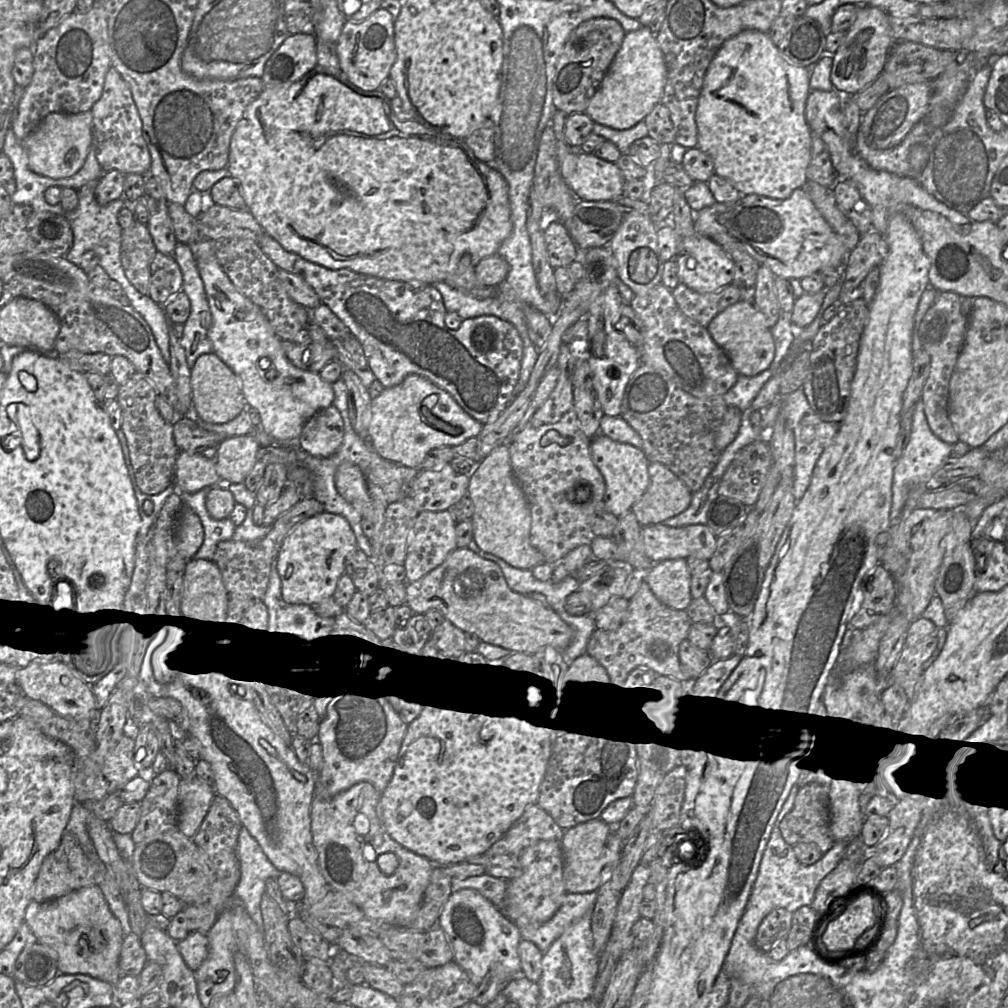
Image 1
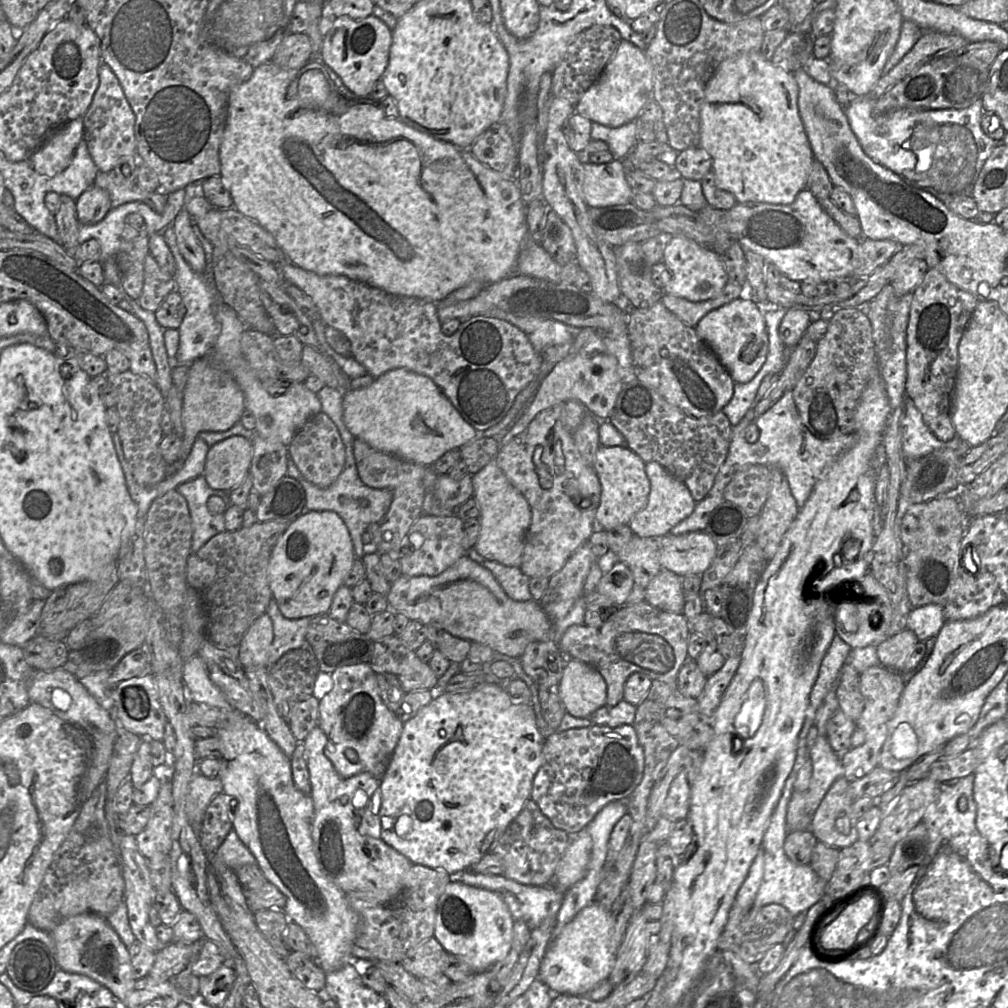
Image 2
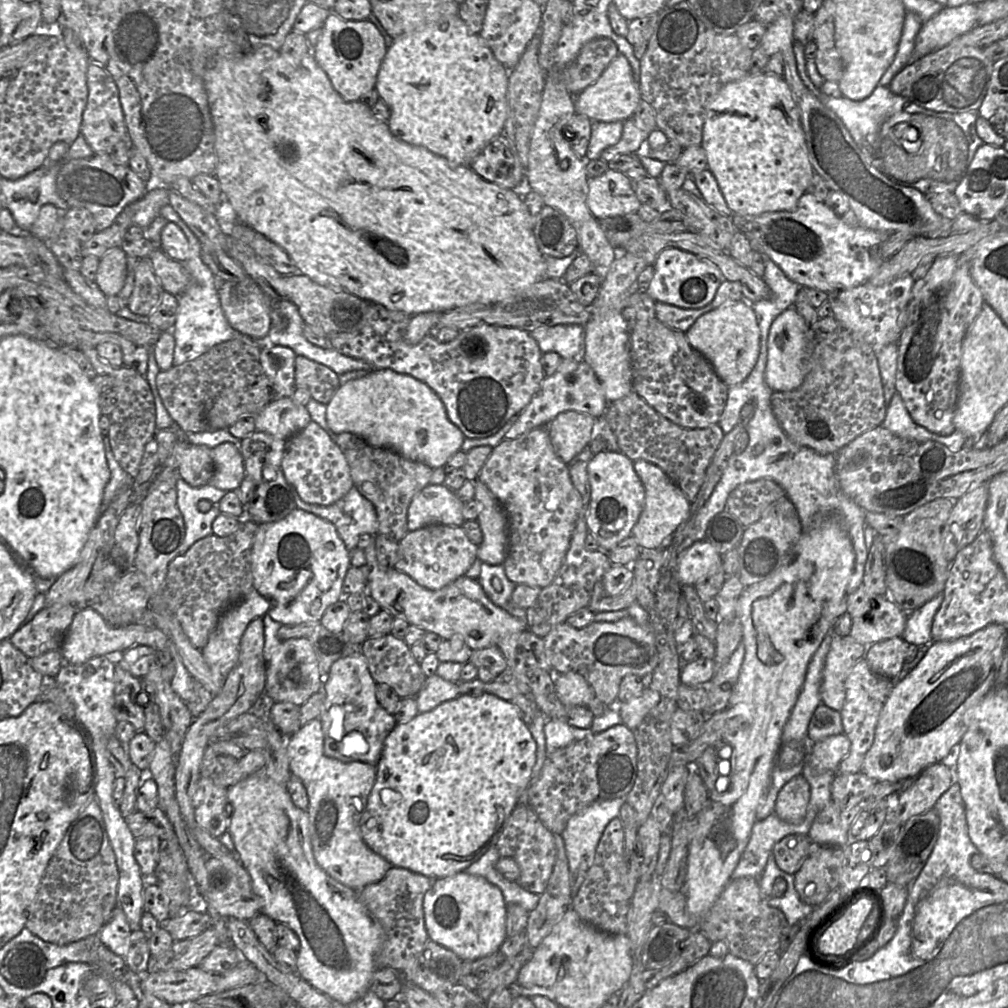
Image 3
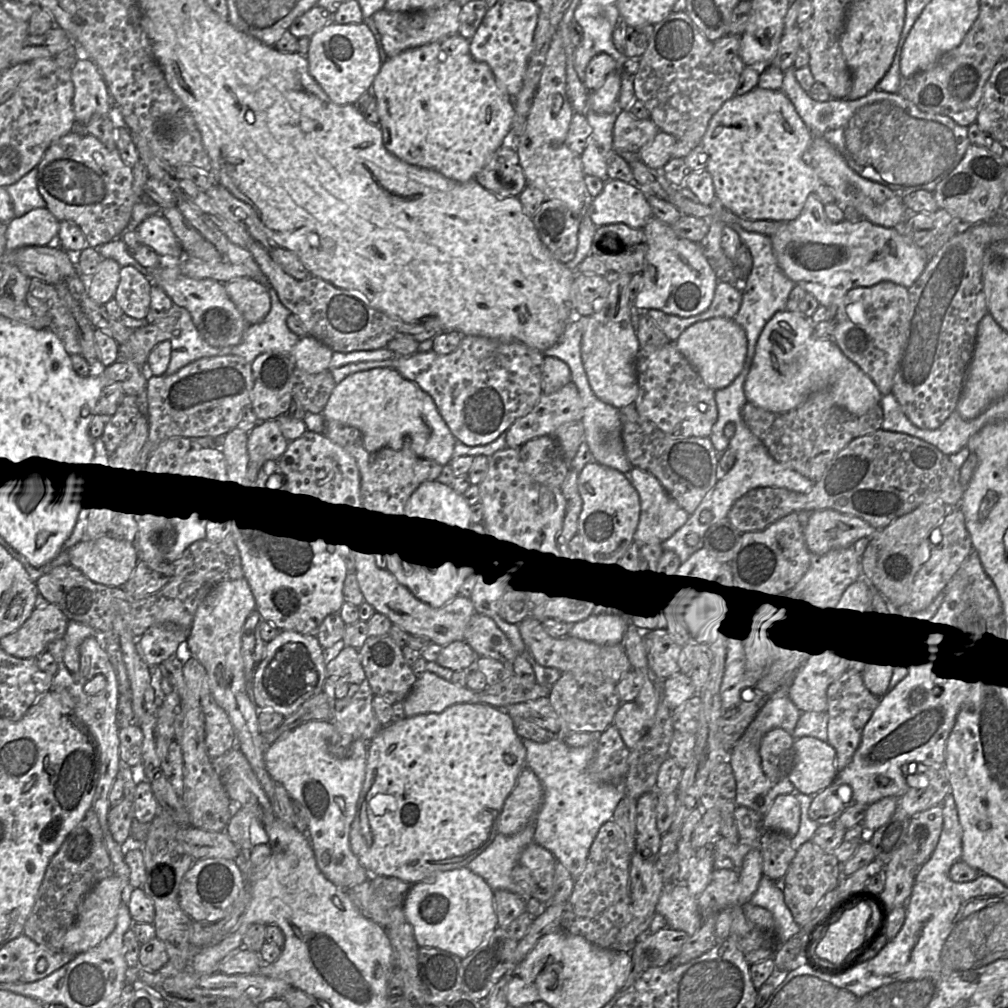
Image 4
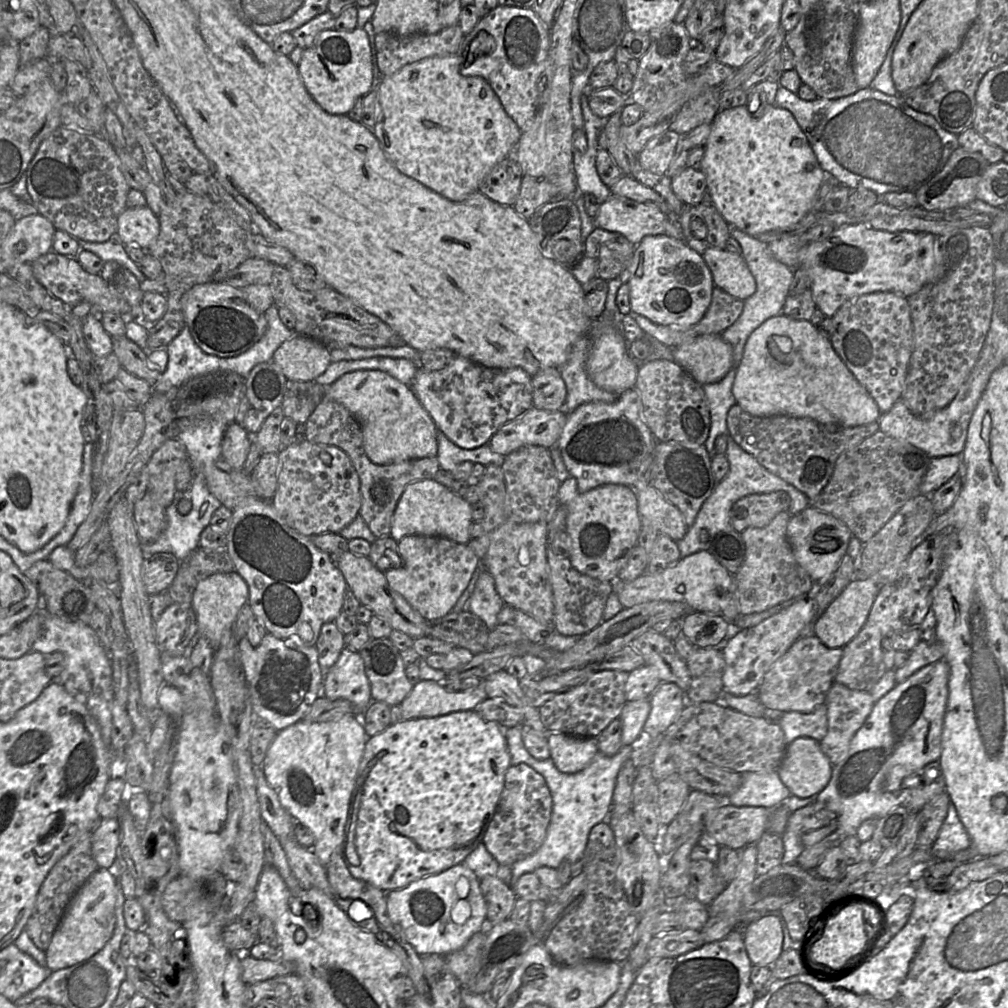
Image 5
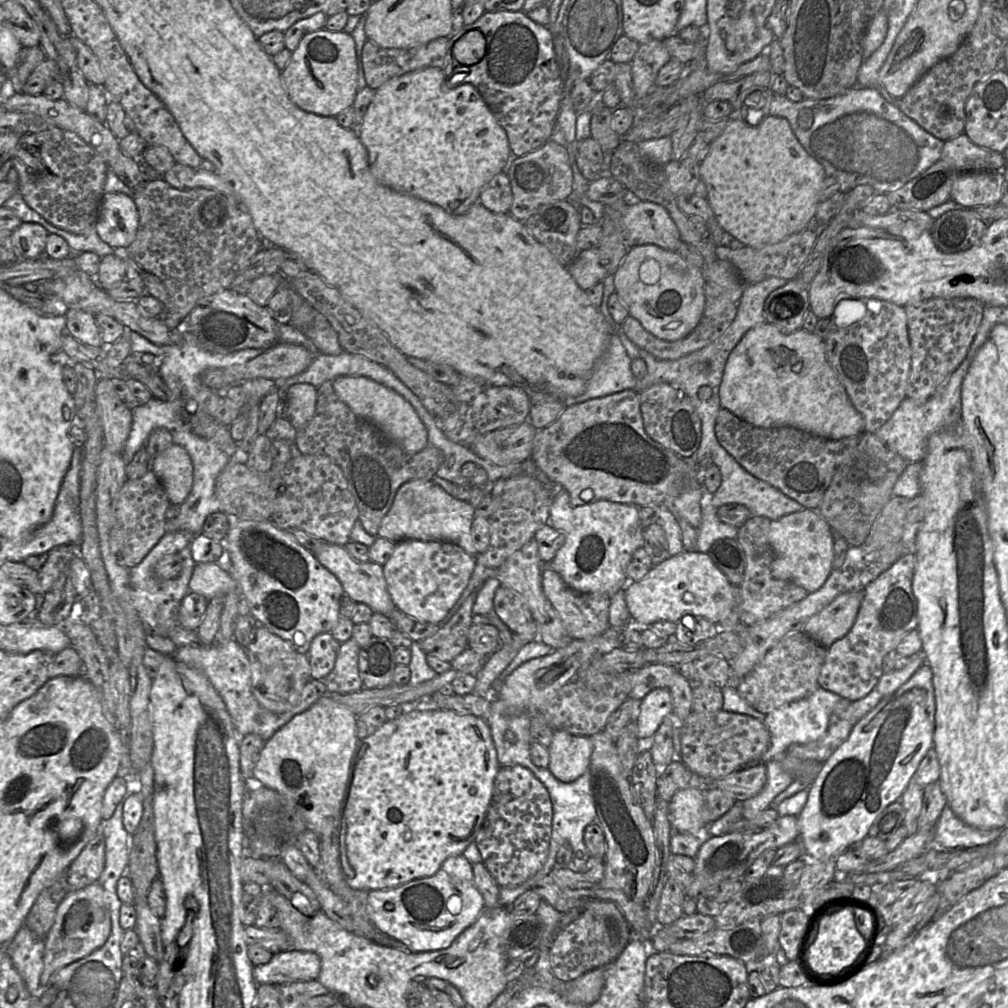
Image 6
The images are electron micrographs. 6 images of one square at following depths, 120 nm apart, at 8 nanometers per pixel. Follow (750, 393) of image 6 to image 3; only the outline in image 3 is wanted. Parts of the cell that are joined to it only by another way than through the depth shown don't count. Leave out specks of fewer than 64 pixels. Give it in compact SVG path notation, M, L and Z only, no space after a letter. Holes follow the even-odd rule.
M788 308L772 323L768 335L768 360L765 370L765 381L774 392L791 391L799 387L808 371L811 354L811 343L804 319L795 310Z

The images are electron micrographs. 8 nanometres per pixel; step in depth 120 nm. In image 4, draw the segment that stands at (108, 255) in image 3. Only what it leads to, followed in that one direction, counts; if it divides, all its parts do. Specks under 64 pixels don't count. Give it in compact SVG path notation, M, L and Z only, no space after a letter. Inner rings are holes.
M102 259L97 272L88 279L86 293L98 304L113 299L120 280L121 266L113 259Z

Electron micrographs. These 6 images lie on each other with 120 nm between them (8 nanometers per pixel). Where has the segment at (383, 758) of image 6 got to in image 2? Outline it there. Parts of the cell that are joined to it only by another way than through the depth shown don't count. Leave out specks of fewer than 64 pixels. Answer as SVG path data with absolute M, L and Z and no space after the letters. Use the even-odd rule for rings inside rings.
M485 682L469 691L435 694L434 699L428 705L404 723L387 771L380 781L379 822L381 839L405 856L412 864L443 870L451 877L470 869L492 850L507 826L530 799L532 782L542 763L542 749L545 742L536 721L531 705L513 703L506 692L496 684Z

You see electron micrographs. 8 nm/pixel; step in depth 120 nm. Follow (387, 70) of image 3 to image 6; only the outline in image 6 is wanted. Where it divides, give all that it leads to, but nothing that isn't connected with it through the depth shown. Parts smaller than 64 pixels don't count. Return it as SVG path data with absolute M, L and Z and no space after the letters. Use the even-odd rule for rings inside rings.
M426 67L406 73L390 79L387 83L377 89L375 96L366 111L364 120L361 126L356 128L356 132L367 150L370 170L380 184L394 191L408 194L437 205L454 215L465 213L472 205L477 203L485 186L497 174L505 171L508 163L512 161L512 159L518 158L512 154L505 130L498 122L479 91L472 84L462 84L456 87L448 86L443 69L438 67Z

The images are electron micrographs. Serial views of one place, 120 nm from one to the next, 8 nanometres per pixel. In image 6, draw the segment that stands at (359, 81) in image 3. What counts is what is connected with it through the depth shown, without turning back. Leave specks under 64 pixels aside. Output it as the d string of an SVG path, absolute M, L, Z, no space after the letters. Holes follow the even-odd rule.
M326 28L307 34L293 51L288 66L281 71L281 78L289 98L300 109L336 117L352 107L358 92L358 64L352 35Z

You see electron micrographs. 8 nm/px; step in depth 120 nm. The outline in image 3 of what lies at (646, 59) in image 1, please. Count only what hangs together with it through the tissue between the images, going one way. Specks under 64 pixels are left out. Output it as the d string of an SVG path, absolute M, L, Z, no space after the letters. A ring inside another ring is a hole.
M619 53L597 81L574 98L574 106L577 114L583 114L591 121L616 122L633 117L640 101L639 84L633 77L627 58Z

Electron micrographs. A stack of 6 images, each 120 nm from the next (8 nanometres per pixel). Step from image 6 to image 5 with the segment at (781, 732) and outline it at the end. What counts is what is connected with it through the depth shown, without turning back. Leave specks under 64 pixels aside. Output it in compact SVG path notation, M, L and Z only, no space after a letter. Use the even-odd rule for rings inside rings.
M824 703L811 712L787 711L779 719L786 740L790 744L800 736L809 736L820 741L828 731L828 709Z

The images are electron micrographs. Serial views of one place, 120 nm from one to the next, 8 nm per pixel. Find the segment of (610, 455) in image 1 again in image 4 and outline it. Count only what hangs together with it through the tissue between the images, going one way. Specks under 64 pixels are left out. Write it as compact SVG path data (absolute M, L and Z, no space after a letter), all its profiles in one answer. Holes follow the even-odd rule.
M592 461L578 475L582 510L577 534L582 538L584 557L599 567L612 568L619 556L634 542L640 520L640 497L626 474Z

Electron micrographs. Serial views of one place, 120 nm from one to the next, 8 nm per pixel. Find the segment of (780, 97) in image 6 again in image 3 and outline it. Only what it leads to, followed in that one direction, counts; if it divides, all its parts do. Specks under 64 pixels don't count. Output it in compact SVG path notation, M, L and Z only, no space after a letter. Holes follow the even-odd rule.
M807 59L806 70L806 74L800 76L805 86L842 120L855 143L870 158L871 164L898 184L917 189L925 195L953 193L965 176L977 149L984 144L975 127L978 110L965 113L934 112L894 94L888 86L882 85L860 101L831 97L819 89L825 79L814 59Z

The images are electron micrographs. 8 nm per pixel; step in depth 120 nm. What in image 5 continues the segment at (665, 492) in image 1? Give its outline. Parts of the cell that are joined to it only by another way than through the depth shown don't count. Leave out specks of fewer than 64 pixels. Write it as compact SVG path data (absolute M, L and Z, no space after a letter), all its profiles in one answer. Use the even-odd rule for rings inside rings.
M651 484L634 489L642 525L651 526L674 541L682 539L688 527L680 510Z

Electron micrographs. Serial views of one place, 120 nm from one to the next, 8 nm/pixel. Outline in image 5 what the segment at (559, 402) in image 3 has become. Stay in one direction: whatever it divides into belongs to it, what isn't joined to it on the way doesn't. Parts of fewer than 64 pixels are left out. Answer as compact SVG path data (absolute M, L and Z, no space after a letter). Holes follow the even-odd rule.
M532 407L521 417L503 425L488 445L504 457L523 446L538 445L550 449L558 442L567 414L563 409L547 411Z

